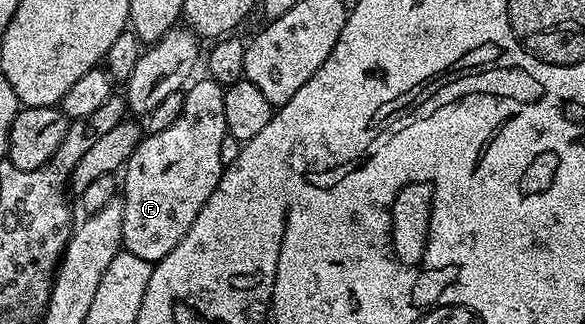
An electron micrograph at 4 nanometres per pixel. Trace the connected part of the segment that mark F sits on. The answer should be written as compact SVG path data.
M202 77L198 83L190 82L183 105L176 112L177 116L166 127L159 128L154 135L146 134L126 161L123 182L119 187L123 201L123 247L135 257L143 257L143 261L152 264L167 257L167 253L171 253L171 249L175 249L175 245L179 245L179 241L187 237L187 229L195 225L199 209L203 209L207 197L215 193L215 185L219 185L223 170L219 148L227 134L227 117L223 117L224 96L225 88L214 79Z

